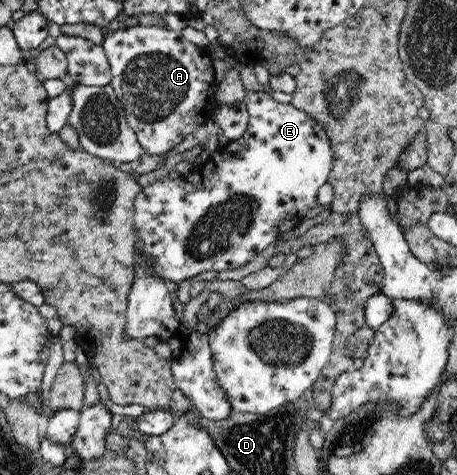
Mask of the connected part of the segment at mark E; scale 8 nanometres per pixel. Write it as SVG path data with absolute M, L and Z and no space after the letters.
M246 92L243 103L248 110L249 120L247 130L237 140L230 141L224 153L221 154L219 148L215 148L209 153L207 159L202 164L193 164L187 174L181 175L176 179L163 177L142 189L136 196L133 204L134 221L136 229L136 250L144 252L148 256L152 256L152 270L161 278L172 280L180 283L183 280L191 279L203 272L221 272L222 270L235 270L241 268L251 262L257 254L265 250L269 244L273 244L275 240L279 240L281 234L293 230L299 222L305 219L307 212L313 210L318 205L318 190L323 184L328 182L329 172L333 167L333 152L329 138L325 135L323 127L309 117L305 112L293 107L291 104L280 104L271 98L270 93L265 92Z

